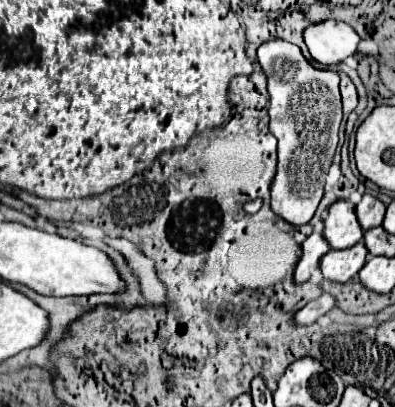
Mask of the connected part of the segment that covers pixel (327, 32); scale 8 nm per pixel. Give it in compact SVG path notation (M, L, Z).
M324 21L308 27L304 31L304 41L314 61L322 65L336 65L346 57L356 55L360 37L348 23Z

